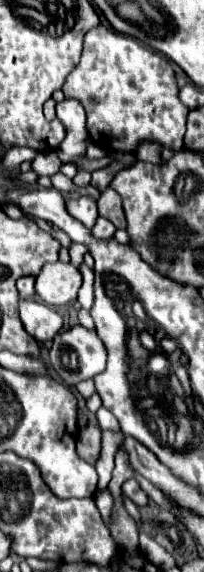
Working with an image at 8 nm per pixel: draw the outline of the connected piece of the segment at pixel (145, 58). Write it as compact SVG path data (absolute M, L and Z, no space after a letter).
M96 26L88 30L84 38L84 50L78 66L66 78L62 92L66 98L74 98L82 102L86 108L88 120L86 130L90 140L96 144L108 144L112 150L122 150L134 154L140 142L156 142L162 146L162 158L170 160L178 150L184 148L184 134L186 132L186 116L188 108L178 98L178 84L174 78L174 70L170 68L168 60L152 48L138 44L134 38L126 34L118 34L106 26Z

